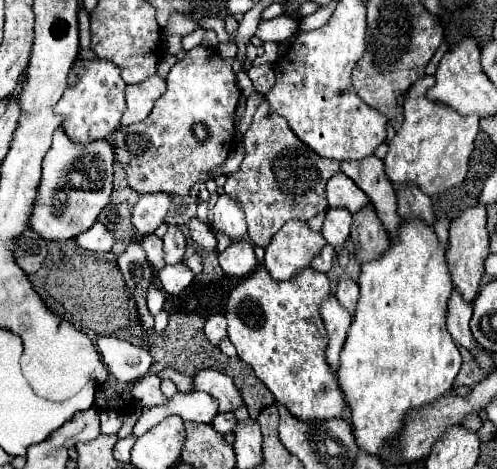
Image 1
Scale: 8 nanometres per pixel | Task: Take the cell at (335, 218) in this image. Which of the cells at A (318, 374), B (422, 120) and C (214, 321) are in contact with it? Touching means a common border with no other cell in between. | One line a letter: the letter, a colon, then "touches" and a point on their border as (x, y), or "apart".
A: apart
B: apart
C: apart

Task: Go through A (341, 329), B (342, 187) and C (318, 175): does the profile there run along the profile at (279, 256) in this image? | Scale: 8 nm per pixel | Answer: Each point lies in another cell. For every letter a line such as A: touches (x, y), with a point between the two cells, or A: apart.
A: apart
B: apart
C: touches (281, 227)

